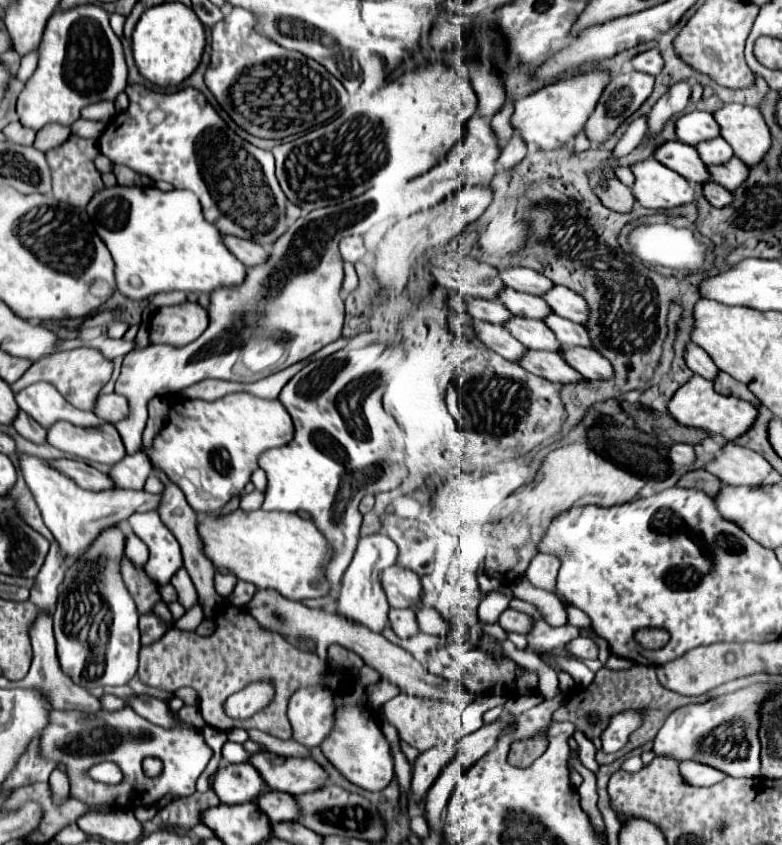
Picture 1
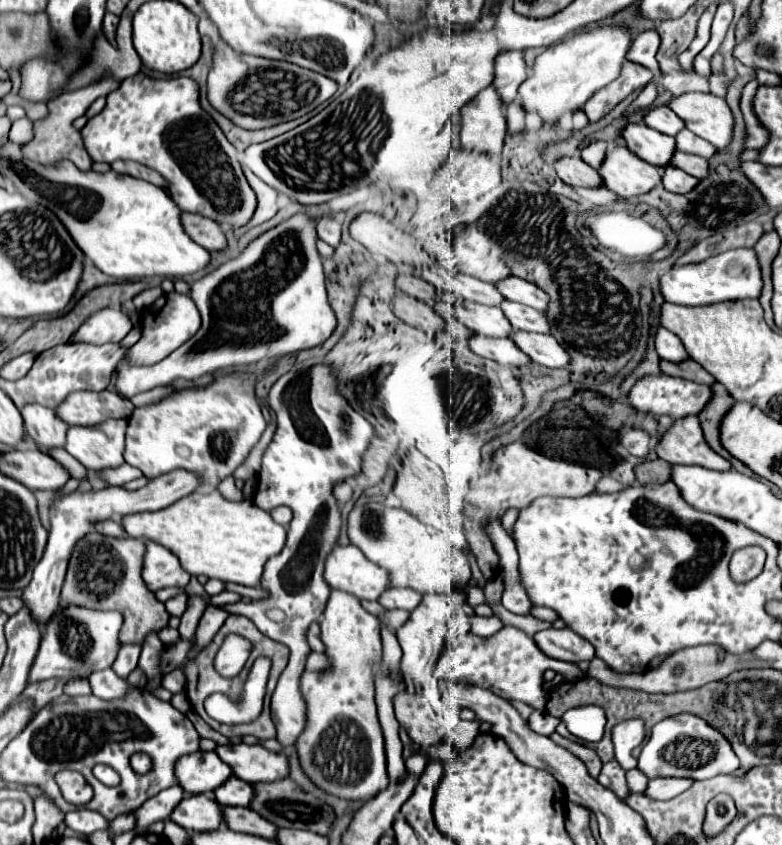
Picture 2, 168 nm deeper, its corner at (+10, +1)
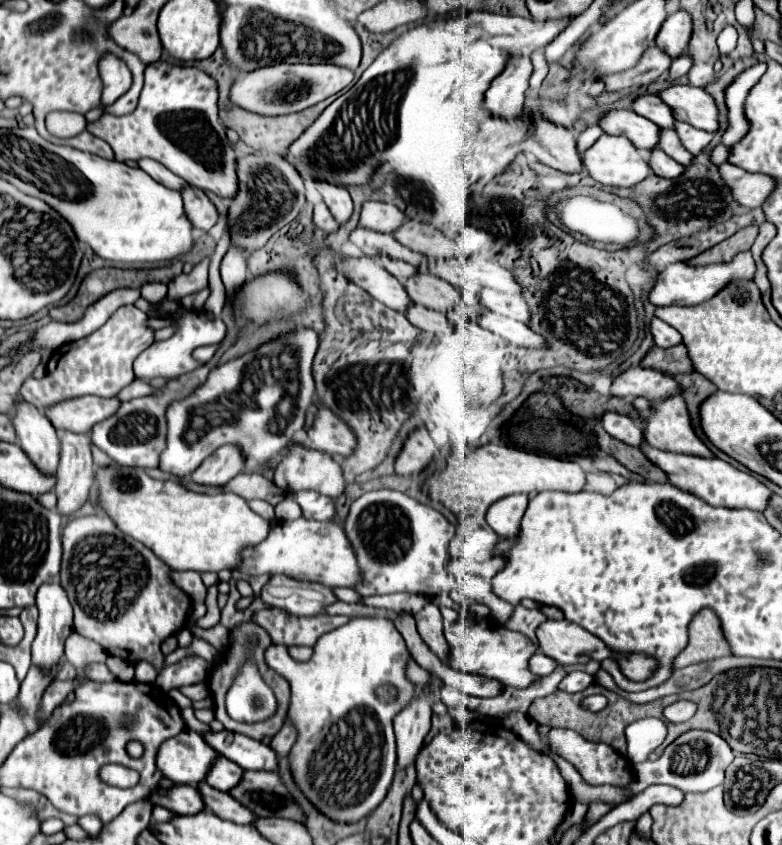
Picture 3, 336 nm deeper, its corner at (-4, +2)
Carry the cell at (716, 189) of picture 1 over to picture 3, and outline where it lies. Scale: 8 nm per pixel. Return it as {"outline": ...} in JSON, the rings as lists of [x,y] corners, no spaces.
{"outline":[[[656,148],[656,152],[652,152],[650,156],[650,166],[654,170],[656,176],[660,178],[668,178],[668,180],[676,180],[678,176],[682,176],[686,172],[686,168],[682,164],[678,164],[676,160],[672,160],[668,154],[664,154],[660,148]]]}

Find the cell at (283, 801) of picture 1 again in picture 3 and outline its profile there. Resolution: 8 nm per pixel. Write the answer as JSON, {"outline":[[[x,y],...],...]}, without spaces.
{"outline":[[[224,756],[220,758],[220,764],[216,764],[216,768],[212,768],[212,772],[208,772],[208,786],[220,790],[220,792],[230,792],[232,788],[236,788],[242,780],[244,770],[238,764],[232,764],[230,760],[226,760]]]}

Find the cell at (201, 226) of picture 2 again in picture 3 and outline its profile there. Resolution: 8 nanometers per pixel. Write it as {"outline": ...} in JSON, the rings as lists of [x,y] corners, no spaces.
{"outline":[[[184,188],[182,198],[184,198],[184,212],[194,228],[208,232],[218,222],[218,212],[202,190]]]}

